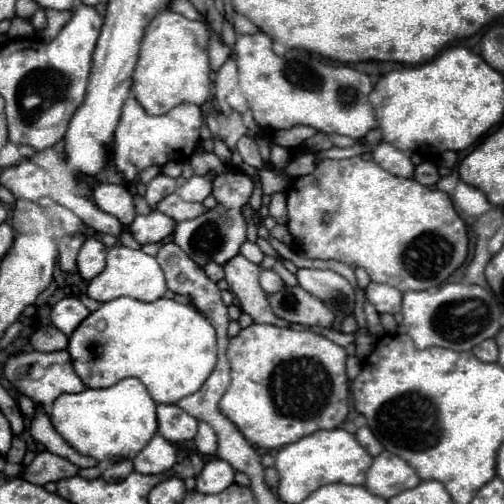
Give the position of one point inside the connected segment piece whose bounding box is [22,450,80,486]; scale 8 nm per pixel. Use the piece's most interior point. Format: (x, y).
(47, 467)

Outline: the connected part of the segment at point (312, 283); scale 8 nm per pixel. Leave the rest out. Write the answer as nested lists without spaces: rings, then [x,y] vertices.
[[[302,268],[302,270],[298,270],[296,278],[304,290],[308,290],[316,298],[320,298],[332,310],[338,310],[344,316],[354,314],[356,294],[344,276],[340,276],[332,270],[306,270],[306,268]]]

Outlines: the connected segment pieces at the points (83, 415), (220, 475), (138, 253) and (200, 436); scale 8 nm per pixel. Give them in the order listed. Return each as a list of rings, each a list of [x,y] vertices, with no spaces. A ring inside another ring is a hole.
[[[124,378],[110,388],[86,388],[80,394],[62,394],[56,398],[50,418],[54,428],[72,448],[100,462],[134,458],[158,432],[156,402],[138,378]]]
[[[210,460],[196,476],[196,492],[220,494],[234,482],[234,468],[224,460]]]
[[[118,244],[108,250],[106,268],[94,280],[90,280],[86,294],[98,302],[108,302],[120,296],[130,296],[142,302],[154,302],[162,298],[164,292],[166,292],[166,280],[156,258],[144,254],[142,250],[132,250],[132,248]]]
[[[206,422],[198,424],[198,434],[196,434],[194,442],[196,442],[196,448],[198,448],[200,454],[204,454],[204,456],[216,456],[218,438],[216,438],[214,430]]]

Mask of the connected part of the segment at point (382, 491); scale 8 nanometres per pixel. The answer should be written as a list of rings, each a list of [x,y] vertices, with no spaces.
[[[384,450],[378,454],[366,474],[366,488],[380,496],[380,498],[392,498],[400,494],[402,490],[414,488],[420,484],[420,478],[412,466],[408,466],[400,456]]]

